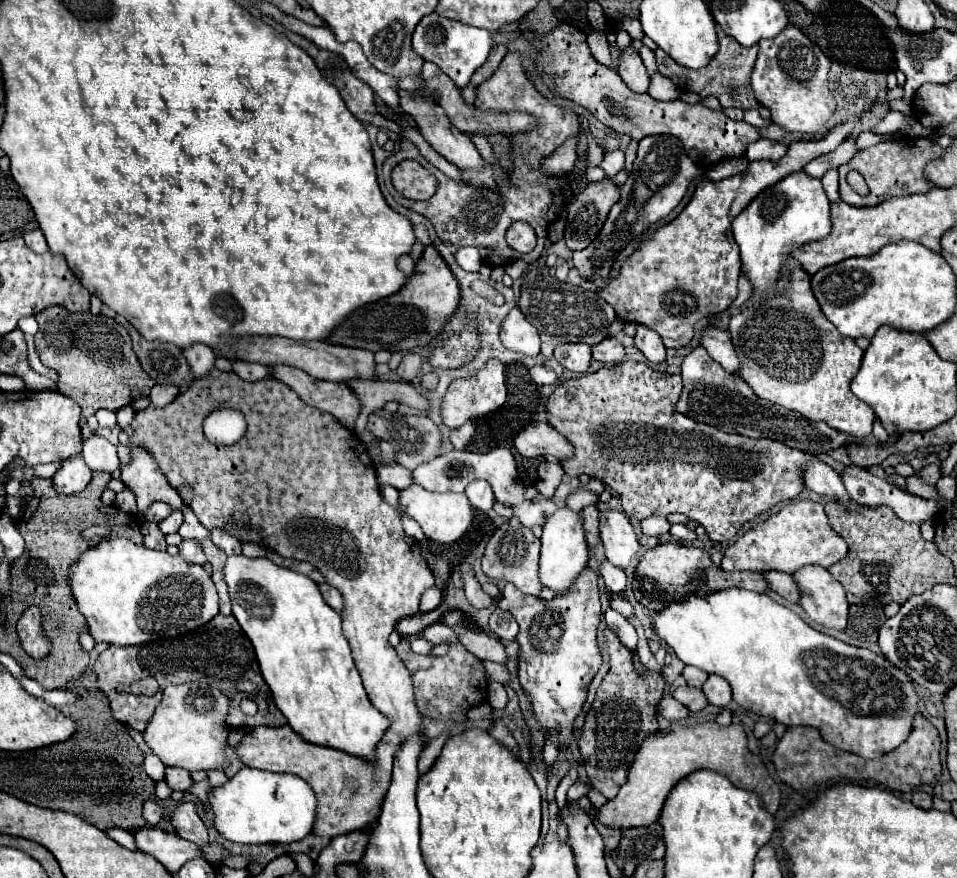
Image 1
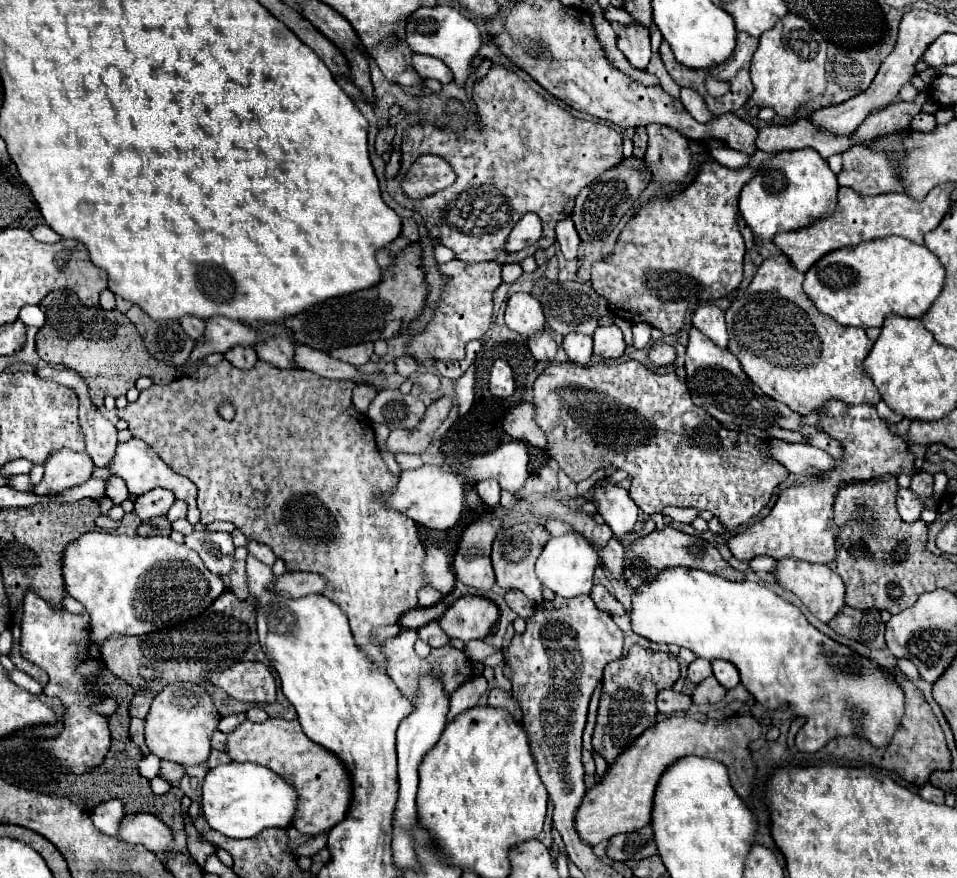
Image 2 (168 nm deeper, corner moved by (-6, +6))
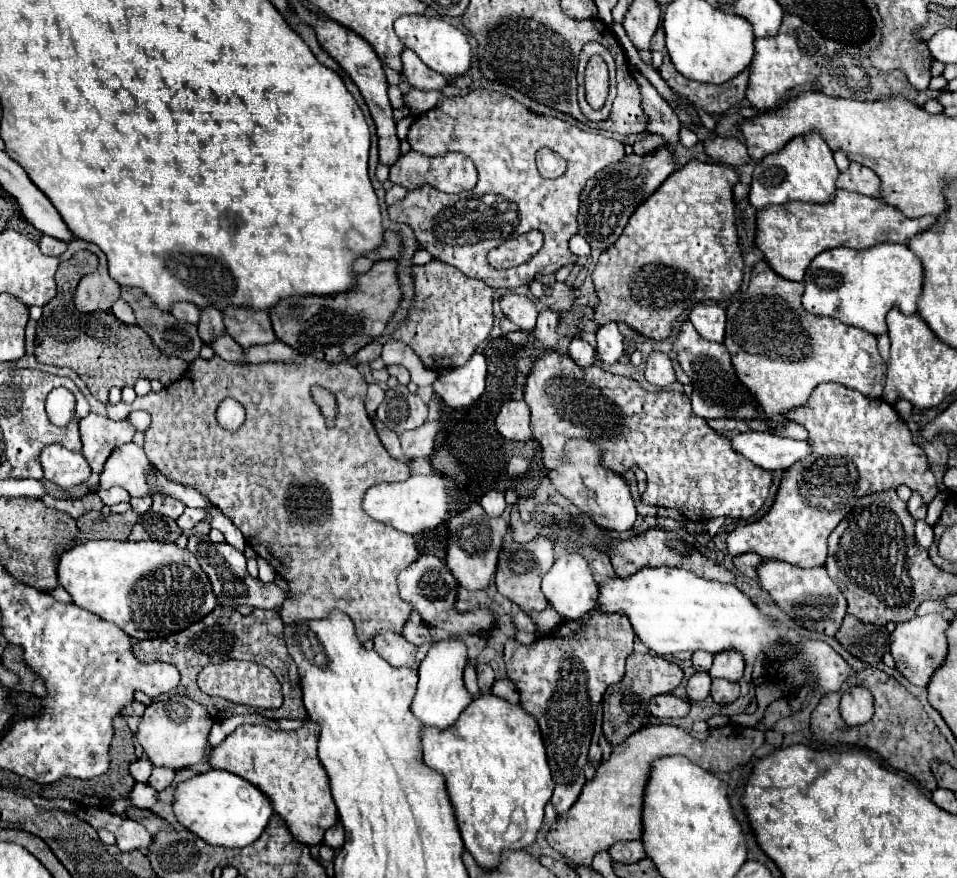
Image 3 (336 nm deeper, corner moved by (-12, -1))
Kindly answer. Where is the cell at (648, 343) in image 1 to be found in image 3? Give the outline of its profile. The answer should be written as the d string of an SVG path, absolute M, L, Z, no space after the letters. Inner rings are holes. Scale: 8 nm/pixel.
M652 352L646 360L646 380L658 388L666 388L676 380L672 362L666 354L662 352Z

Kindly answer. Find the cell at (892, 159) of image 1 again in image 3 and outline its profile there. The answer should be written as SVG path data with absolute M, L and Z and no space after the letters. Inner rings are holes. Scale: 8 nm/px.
M850 162L850 168L846 172L840 172L838 188L858 192L858 194L864 194L864 196L872 196L872 198L880 196L878 176L870 168L856 164L856 162Z

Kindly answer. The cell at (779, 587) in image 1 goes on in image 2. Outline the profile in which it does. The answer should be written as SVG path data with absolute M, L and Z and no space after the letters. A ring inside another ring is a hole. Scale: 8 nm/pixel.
M754 557L750 563L752 571L766 583L776 583L776 559L772 557Z

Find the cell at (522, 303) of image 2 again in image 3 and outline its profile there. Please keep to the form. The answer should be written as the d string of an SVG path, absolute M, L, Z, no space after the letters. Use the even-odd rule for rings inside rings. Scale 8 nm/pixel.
M504 294L500 298L500 308L520 330L532 330L538 318L538 310L528 296L522 294Z

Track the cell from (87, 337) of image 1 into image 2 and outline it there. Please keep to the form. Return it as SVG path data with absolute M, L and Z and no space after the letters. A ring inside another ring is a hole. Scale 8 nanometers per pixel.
M54 291L46 295L40 303L40 309L46 315L46 323L36 335L38 355L46 363L60 363L68 369L74 369L88 385L94 407L102 407L106 395L112 395L114 399L126 395L126 391L142 375L150 377L156 385L168 385L174 381L176 369L150 357L134 323L128 321L120 311L84 307L70 291Z

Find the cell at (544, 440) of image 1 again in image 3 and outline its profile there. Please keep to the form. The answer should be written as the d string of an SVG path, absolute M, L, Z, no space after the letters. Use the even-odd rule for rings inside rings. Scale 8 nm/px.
M508 400L496 414L496 428L504 438L530 440L530 410L524 400Z

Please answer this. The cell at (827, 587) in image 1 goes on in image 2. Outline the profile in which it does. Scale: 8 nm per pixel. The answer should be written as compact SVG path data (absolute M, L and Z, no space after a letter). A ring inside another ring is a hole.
M782 559L778 561L776 567L776 579L782 587L794 591L800 601L810 609L812 615L816 615L820 621L828 623L834 619L846 605L846 587L842 583L842 577L834 573L828 565L822 563L808 563L808 561L798 561L798 559Z

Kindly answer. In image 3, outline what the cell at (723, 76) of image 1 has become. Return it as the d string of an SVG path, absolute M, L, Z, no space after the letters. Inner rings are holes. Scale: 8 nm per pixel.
M660 26L658 32L654 34L654 40L652 40L652 50L658 50L662 52L664 56L664 62L660 66L660 74L664 78L664 82L674 88L680 96L684 96L692 106L708 112L708 114L722 114L726 110L730 110L732 106L736 106L744 94L746 94L746 88L748 88L748 76L750 76L750 70L744 70L740 72L736 78L732 78L730 82L726 84L702 84L702 82L694 82L694 80L688 80L684 78L680 72L676 72L676 68L672 66L670 62L670 56L668 56L668 50L664 46L664 28Z

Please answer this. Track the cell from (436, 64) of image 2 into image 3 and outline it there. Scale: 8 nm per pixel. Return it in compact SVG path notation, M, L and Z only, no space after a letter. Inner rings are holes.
M410 48L402 52L402 72L406 74L406 80L420 90L442 90L448 84L442 74L430 70Z

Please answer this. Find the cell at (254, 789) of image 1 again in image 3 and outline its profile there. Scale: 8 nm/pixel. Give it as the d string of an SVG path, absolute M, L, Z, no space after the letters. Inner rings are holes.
M208 770L176 786L172 810L176 820L208 844L224 848L244 848L262 836L272 808L266 796L240 776L226 770Z

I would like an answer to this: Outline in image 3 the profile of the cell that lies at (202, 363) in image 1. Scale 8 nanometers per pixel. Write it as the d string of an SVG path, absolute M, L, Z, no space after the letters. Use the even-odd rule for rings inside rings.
M178 302L174 304L174 308L170 308L170 314L176 316L176 320L182 322L190 322L190 324L198 324L198 306L190 304L190 302Z

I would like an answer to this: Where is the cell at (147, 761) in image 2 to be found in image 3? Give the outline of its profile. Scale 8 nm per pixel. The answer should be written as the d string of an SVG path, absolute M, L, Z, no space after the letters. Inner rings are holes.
M136 760L130 764L130 774L134 776L136 782L148 782L150 772L152 772L150 760Z

